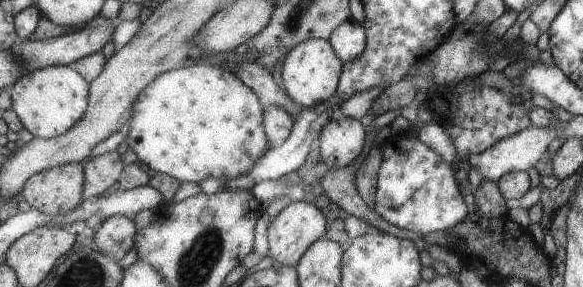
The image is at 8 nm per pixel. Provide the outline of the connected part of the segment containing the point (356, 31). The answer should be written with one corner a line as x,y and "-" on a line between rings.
348,19
339,25
329,39
343,62
356,59
366,47
366,28
358,21

